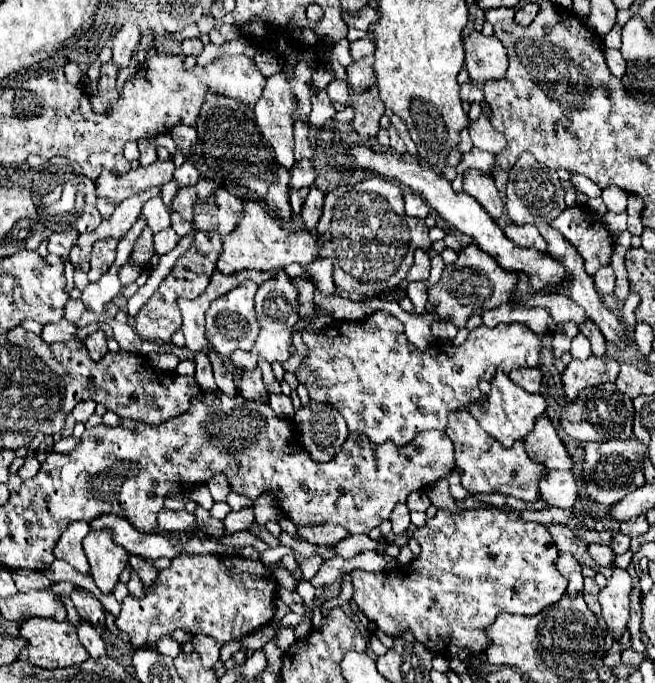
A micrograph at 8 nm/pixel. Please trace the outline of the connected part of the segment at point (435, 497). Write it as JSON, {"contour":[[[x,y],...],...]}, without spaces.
{"contour":[[[442,478],[440,482],[432,484],[430,490],[428,490],[428,496],[430,496],[432,504],[434,504],[438,510],[448,510],[448,512],[458,512],[458,514],[464,512],[464,510],[458,506],[458,502],[450,496],[448,478]]]}

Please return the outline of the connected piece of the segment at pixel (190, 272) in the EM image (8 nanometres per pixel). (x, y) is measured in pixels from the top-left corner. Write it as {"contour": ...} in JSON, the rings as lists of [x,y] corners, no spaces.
{"contour":[[[198,232],[196,234],[188,252],[176,260],[174,268],[162,280],[160,288],[154,292],[154,296],[136,314],[136,332],[140,334],[142,340],[170,342],[172,334],[176,330],[180,330],[180,326],[182,326],[178,298],[196,298],[206,290],[210,274],[216,268],[216,260],[218,260],[220,252],[222,252],[222,238],[216,232]]]}

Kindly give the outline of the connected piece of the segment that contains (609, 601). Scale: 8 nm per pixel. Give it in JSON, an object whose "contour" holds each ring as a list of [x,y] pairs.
{"contour":[[[612,566],[612,576],[608,578],[608,586],[600,590],[602,616],[612,628],[612,636],[620,638],[626,632],[626,624],[630,618],[630,574],[624,568]]]}

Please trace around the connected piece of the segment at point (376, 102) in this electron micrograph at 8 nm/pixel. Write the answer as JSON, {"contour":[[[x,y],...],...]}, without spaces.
{"contour":[[[348,84],[348,90],[352,106],[356,108],[356,116],[352,120],[354,130],[362,136],[376,136],[380,116],[384,114],[384,104],[378,96],[378,88],[372,86],[366,92],[356,93]]]}

